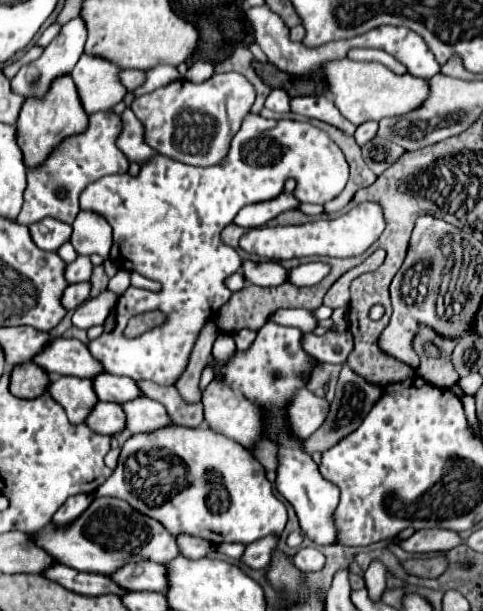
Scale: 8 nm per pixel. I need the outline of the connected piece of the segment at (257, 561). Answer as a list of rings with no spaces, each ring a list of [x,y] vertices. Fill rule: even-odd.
[[[270,536],[270,540],[256,540],[254,544],[248,544],[244,554],[242,554],[242,562],[254,570],[262,570],[268,566],[270,562],[270,556],[272,556],[272,550],[276,548],[278,544],[278,538],[276,536]]]

